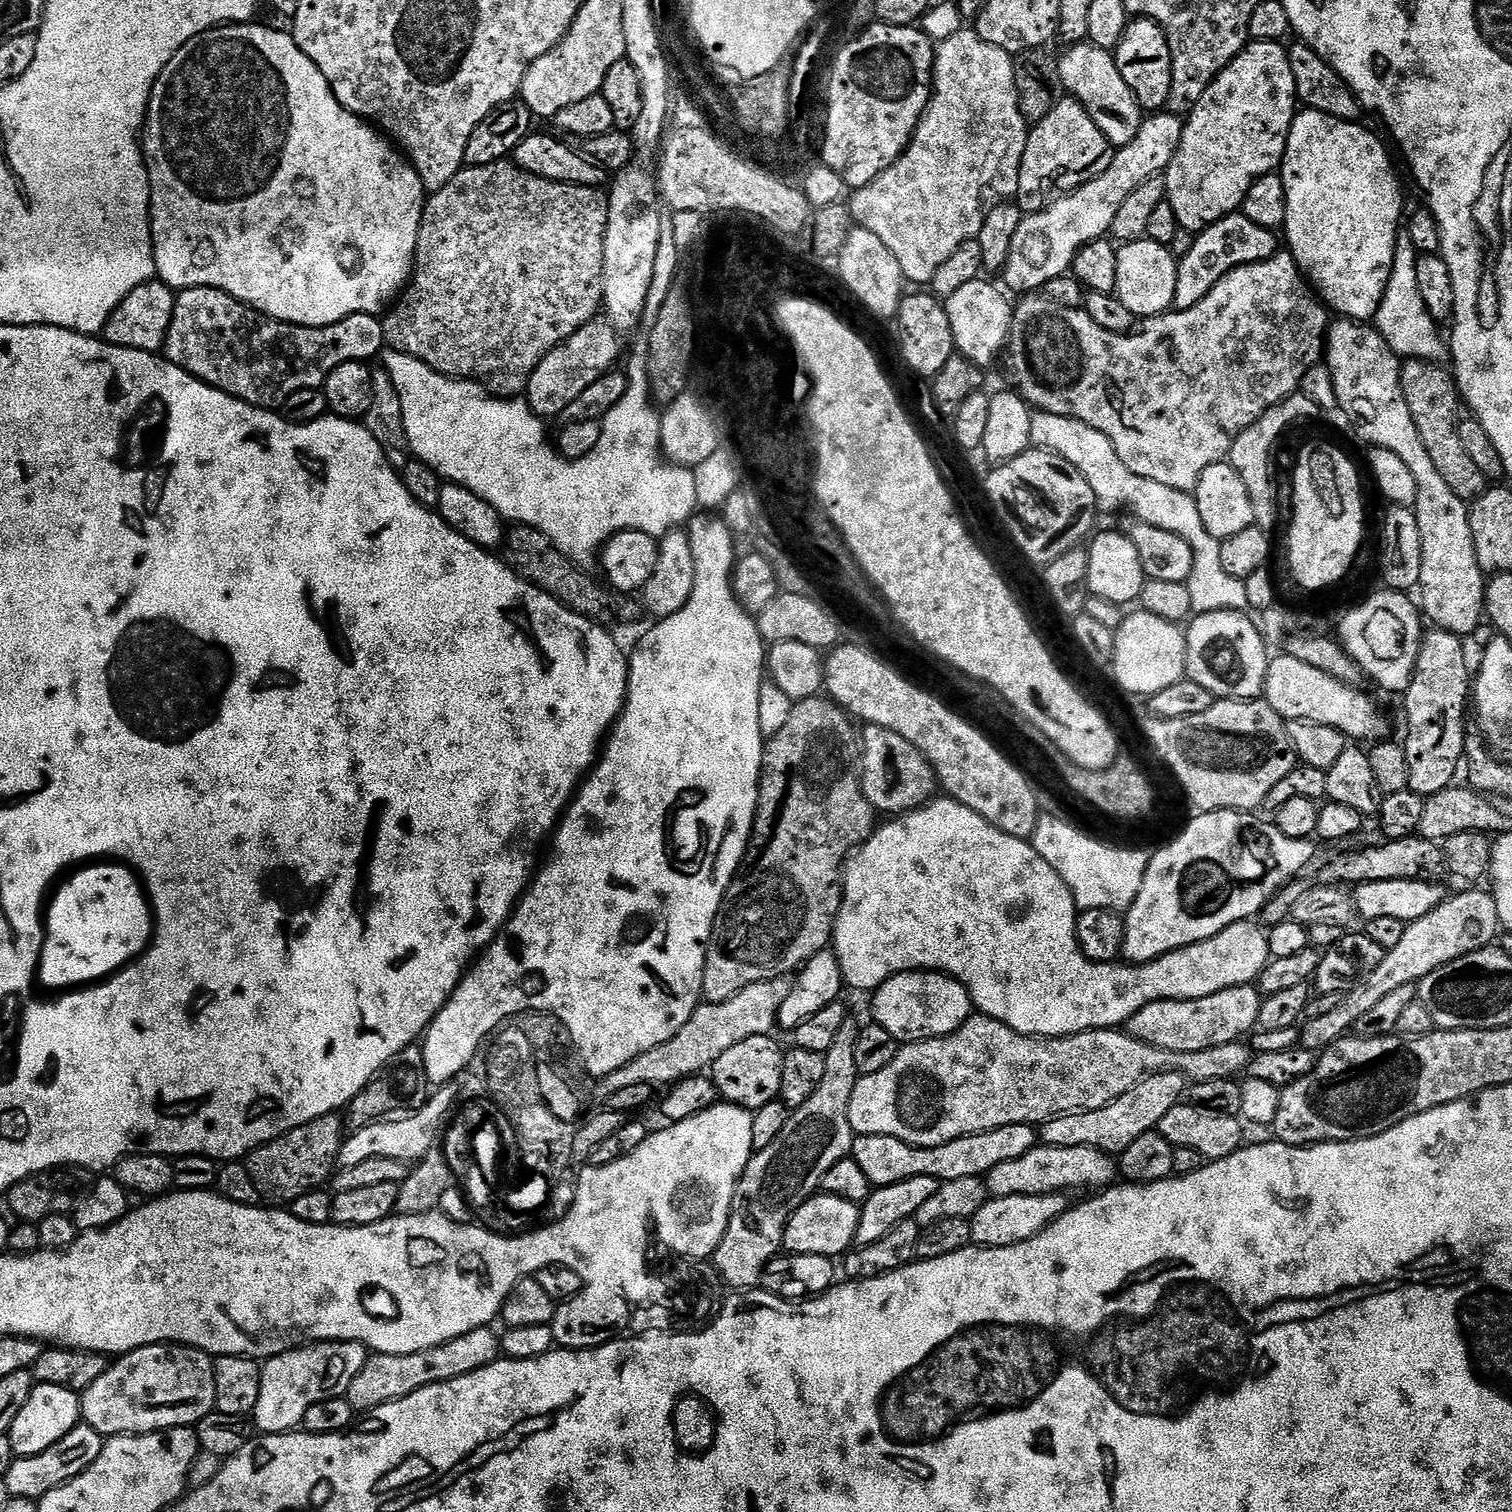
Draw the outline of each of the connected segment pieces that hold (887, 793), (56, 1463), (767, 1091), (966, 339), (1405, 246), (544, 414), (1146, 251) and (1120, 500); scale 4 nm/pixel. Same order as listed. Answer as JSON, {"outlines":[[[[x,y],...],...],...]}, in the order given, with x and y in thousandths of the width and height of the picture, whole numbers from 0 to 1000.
{"outlines":[[[[571,479],[571,498],[569,500],[569,524],[577,531],[580,538],[588,537],[592,541],[599,537],[610,534],[620,526],[619,510],[608,498],[607,493],[599,491],[597,485],[586,483],[580,479]]],[[[52,941],[44,948],[44,951],[38,951],[33,959],[28,959],[28,962],[22,963],[10,964],[1,977],[4,980],[4,985],[6,990],[11,989],[12,991],[20,991],[21,992],[26,993],[33,985],[52,978],[60,970],[62,970],[62,966],[65,965],[65,962],[67,962],[69,958],[69,950],[65,948],[59,942]]],[[[510,685],[493,687],[493,689],[488,689],[488,692],[483,692],[475,702],[472,702],[470,707],[471,718],[474,723],[481,729],[487,730],[489,733],[493,733],[499,736],[504,731],[515,727],[517,721],[517,702],[519,694],[516,693]]],[[[649,184],[641,187],[632,194],[628,194],[628,197],[626,199],[628,218],[632,227],[632,232],[642,239],[649,242],[657,240],[661,235],[662,237],[667,227],[667,219],[669,215],[670,202],[667,201],[667,196],[661,190],[659,191],[653,185]]],[[[930,152],[923,155],[923,167],[922,176],[918,185],[917,193],[914,194],[914,200],[910,206],[909,216],[915,225],[921,229],[921,232],[931,238],[954,239],[956,235],[956,225],[952,223],[951,213],[943,205],[940,200],[940,194],[938,192],[938,184],[935,181],[938,167]]],[[[392,213],[385,216],[368,230],[364,231],[349,249],[348,264],[354,274],[358,276],[370,276],[370,272],[374,271],[385,258],[388,258],[388,255],[396,253],[396,250],[403,245],[410,235],[410,228],[407,224],[409,222],[404,214]]],[[[761,158],[741,161],[738,165],[738,192],[742,202],[749,210],[769,209],[776,200],[776,187],[779,172],[775,169],[773,162]]],[[[683,272],[681,276],[681,290],[685,296],[700,300],[705,303],[708,308],[712,310],[716,316],[721,319],[721,324],[724,324],[725,333],[729,338],[730,336],[733,339],[737,336],[747,336],[753,346],[766,348],[766,351],[774,351],[774,353],[779,353],[779,356],[786,359],[790,369],[787,382],[784,384],[789,405],[826,404],[824,388],[822,384],[813,382],[813,380],[808,377],[807,358],[802,355],[798,348],[795,348],[795,340],[792,340],[790,327],[769,321],[769,319],[763,319],[761,316],[750,313],[750,311],[745,311],[734,290],[731,290],[729,284],[724,284],[724,282],[718,282],[718,279],[715,278]]]]}

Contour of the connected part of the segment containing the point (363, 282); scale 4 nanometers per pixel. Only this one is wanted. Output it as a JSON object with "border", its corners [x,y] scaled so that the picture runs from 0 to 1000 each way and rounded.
{"border":[[[172,15],[146,16],[145,19],[140,19],[138,21],[131,22],[126,28],[123,28],[123,30],[120,30],[120,33],[118,33],[118,36],[115,36],[115,38],[112,38],[112,41],[107,46],[104,54],[102,54],[102,60],[99,62],[99,67],[98,68],[98,77],[95,79],[94,85],[94,97],[95,99],[95,109],[98,111],[98,120],[101,126],[101,162],[102,163],[104,183],[108,188],[112,188],[115,192],[123,190],[147,192],[155,196],[155,198],[165,201],[169,206],[173,206],[175,209],[186,212],[190,214],[199,214],[203,217],[218,216],[221,213],[226,213],[229,209],[239,208],[240,206],[253,207],[267,194],[272,184],[272,178],[275,174],[276,152],[282,134],[281,123],[272,108],[245,81],[241,81],[239,77],[226,71],[218,57],[218,54],[216,54],[216,52],[213,52],[213,46],[210,46],[210,44],[208,44],[208,41],[205,38],[202,38],[202,36],[200,36],[197,28],[194,28],[192,21],[185,21],[183,19],[177,19],[176,17]]]}

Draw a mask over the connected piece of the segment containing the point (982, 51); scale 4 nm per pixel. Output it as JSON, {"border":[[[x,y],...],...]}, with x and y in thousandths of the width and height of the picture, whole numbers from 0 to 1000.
{"border":[[[638,17],[634,22],[621,27],[618,30],[618,34],[619,40],[616,42],[616,65],[614,67],[614,72],[611,73],[611,77],[608,79],[608,83],[606,84],[606,88],[603,89],[603,93],[601,95],[600,99],[596,102],[594,107],[591,107],[591,110],[589,110],[583,116],[578,118],[578,120],[565,125],[563,128],[563,132],[562,130],[562,140],[564,146],[568,150],[575,152],[575,155],[579,155],[589,165],[589,168],[591,168],[591,171],[594,171],[594,176],[597,176],[599,186],[601,188],[606,188],[603,189],[616,188],[620,176],[623,176],[623,173],[626,173],[626,171],[628,171],[628,168],[631,168],[631,165],[634,165],[634,163],[636,163],[636,160],[647,157],[652,140],[651,132],[653,130],[656,130],[659,127],[661,129],[659,130],[661,131],[671,130],[673,126],[673,115],[676,110],[676,102],[679,99],[681,87],[681,83],[677,79],[676,73],[673,70],[673,62],[671,57],[670,38],[665,33],[663,33],[660,30],[655,30],[655,28],[649,26],[642,18]]]}

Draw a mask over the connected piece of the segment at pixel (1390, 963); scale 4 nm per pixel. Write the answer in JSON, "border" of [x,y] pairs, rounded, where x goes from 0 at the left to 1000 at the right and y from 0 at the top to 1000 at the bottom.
{"border":[[[986,589],[958,592],[954,598],[946,602],[946,604],[931,611],[930,618],[927,618],[925,626],[916,629],[914,636],[911,636],[911,639],[909,639],[909,642],[906,642],[906,644],[903,644],[903,647],[901,647],[898,652],[896,652],[896,655],[889,657],[884,667],[874,671],[874,673],[862,675],[859,681],[859,692],[871,697],[875,696],[882,689],[892,685],[896,681],[898,673],[901,673],[907,666],[911,665],[911,663],[914,663],[914,660],[917,660],[919,655],[938,651],[939,648],[943,647],[943,644],[970,631],[975,631],[975,628],[985,626],[990,621],[992,616],[991,599]]]}

